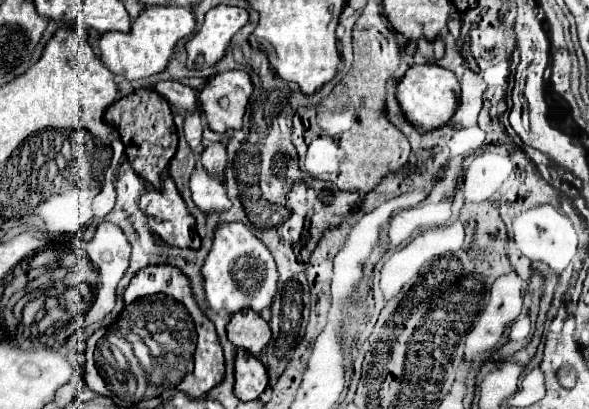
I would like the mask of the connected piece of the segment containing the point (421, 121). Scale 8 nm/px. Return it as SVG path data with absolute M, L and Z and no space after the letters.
M413 64L403 78L397 82L397 102L401 106L407 122L415 124L419 132L429 132L445 126L457 110L459 102L459 82L451 70L445 70L437 64Z

